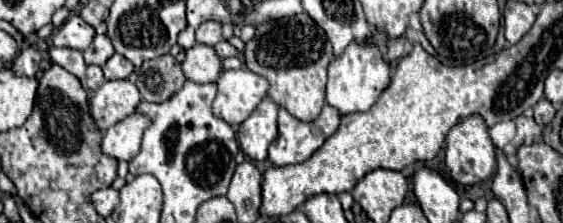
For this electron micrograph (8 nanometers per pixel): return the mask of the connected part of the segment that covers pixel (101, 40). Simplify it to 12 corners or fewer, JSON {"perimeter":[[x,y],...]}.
{"perimeter":[[95,35],[83,51],[87,65],[103,67],[115,49],[107,35]]}

